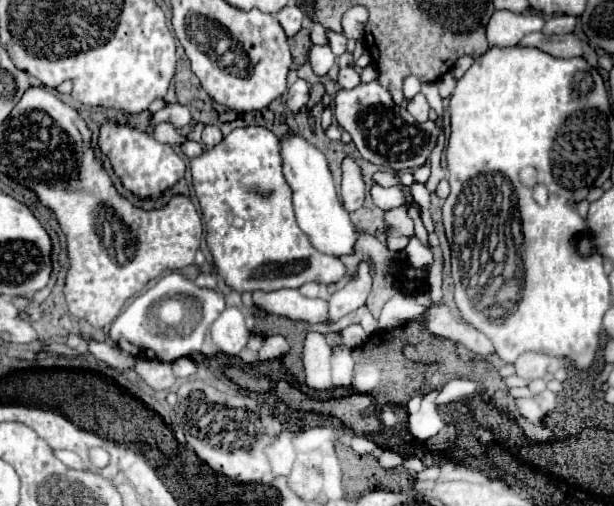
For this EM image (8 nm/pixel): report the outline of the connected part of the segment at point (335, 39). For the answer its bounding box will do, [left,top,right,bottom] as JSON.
[327,30,347,56]

